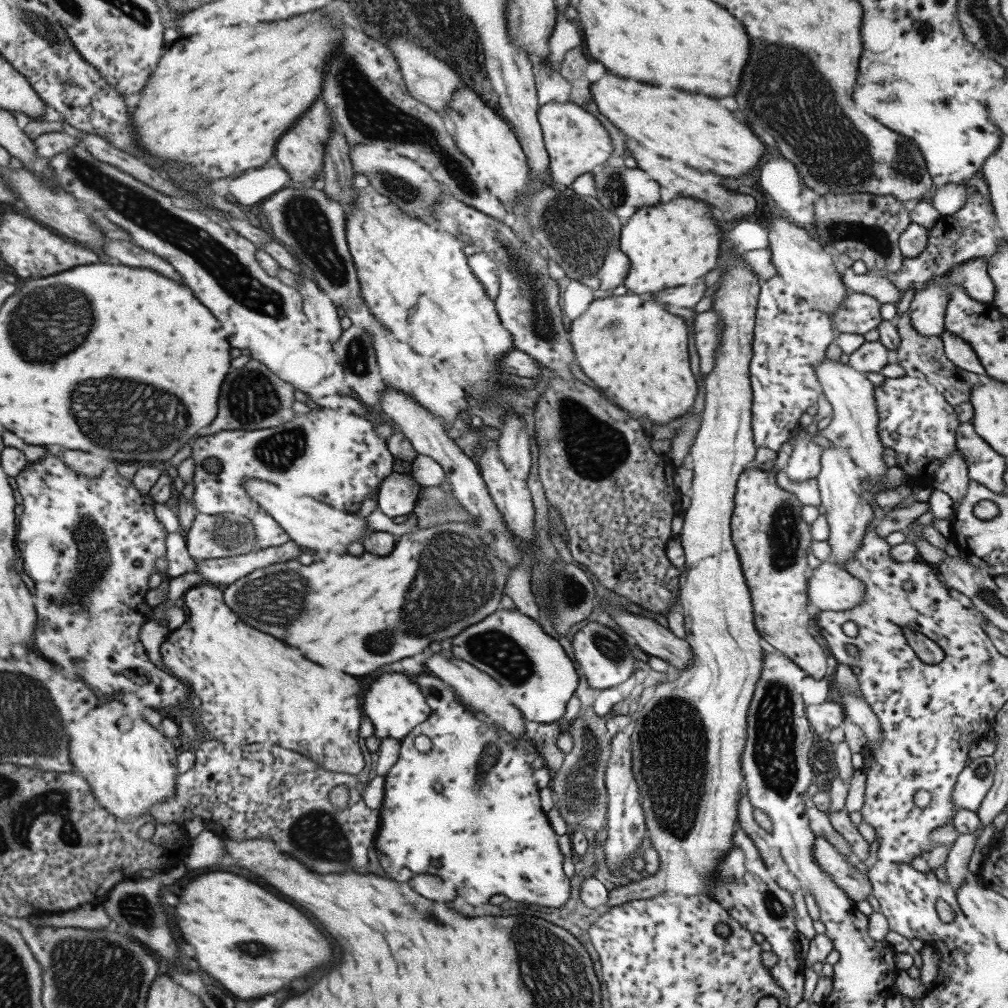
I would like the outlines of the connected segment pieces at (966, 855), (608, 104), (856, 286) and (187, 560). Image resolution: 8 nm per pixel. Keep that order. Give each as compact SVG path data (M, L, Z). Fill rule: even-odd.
M972 833L959 834L958 838L955 840L955 843L949 848L949 853L947 856L947 861L944 864L948 875L948 882L952 885L952 888L957 889L967 878L970 876L969 865L970 857L975 851L975 847L979 846L982 842L980 836L973 836Z
M610 70L593 82L589 90L591 90L593 100L597 103L598 110L605 116L606 120L617 126L626 137L637 140L642 146L650 148L660 156L684 162L686 166L696 168L700 172L710 170L714 174L734 176L734 178L752 172L762 160L764 144L752 134L752 130L746 124L734 120L732 112L726 110L718 98L690 94L690 92L682 92L676 88L666 90L666 88L644 84L638 80L618 78Z
M851 268L840 273L848 292L868 294L882 305L898 304L902 300L899 288L882 274L856 274Z
M181 532L168 533L165 545L165 559L167 560L165 574L169 579L195 570L196 561L189 555L185 537L181 535Z

